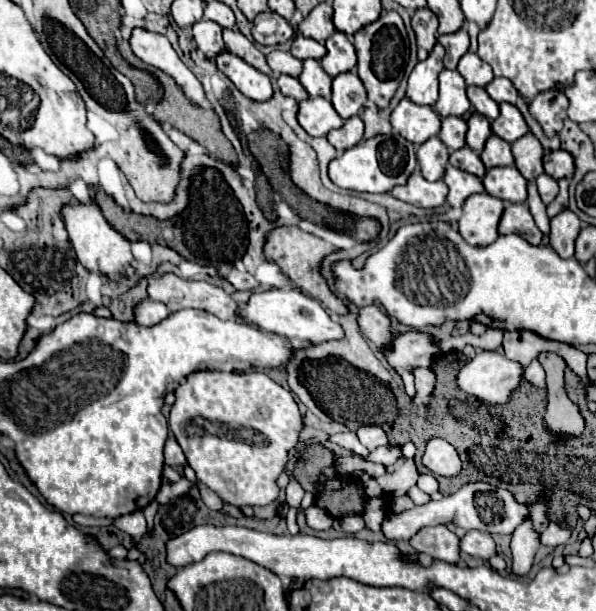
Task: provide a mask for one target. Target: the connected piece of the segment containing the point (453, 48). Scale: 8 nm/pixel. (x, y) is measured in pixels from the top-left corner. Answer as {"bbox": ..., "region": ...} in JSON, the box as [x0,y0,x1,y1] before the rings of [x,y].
{"bbox":[438,29,470,69],"region":[[[464,29],[450,33],[450,35],[440,35],[438,43],[442,43],[442,47],[446,49],[446,57],[444,57],[444,67],[446,69],[456,69],[460,57],[468,51],[470,43],[468,43],[468,33]]]}

